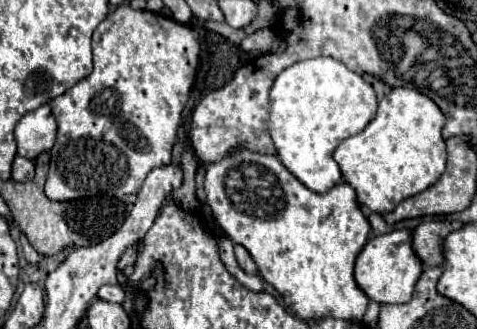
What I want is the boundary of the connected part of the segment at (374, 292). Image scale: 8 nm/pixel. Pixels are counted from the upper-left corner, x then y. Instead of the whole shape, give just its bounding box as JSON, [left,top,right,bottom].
[355,228,423,304]

